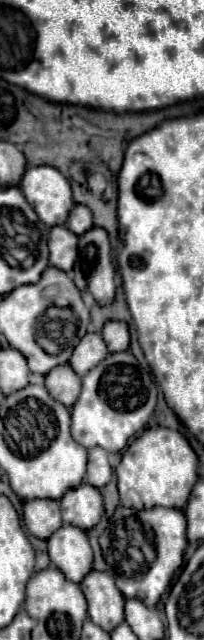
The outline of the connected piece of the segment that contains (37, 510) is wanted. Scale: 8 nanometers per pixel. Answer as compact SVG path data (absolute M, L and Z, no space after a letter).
M30 499L24 503L26 529L40 539L48 539L60 525L60 509L54 499Z

